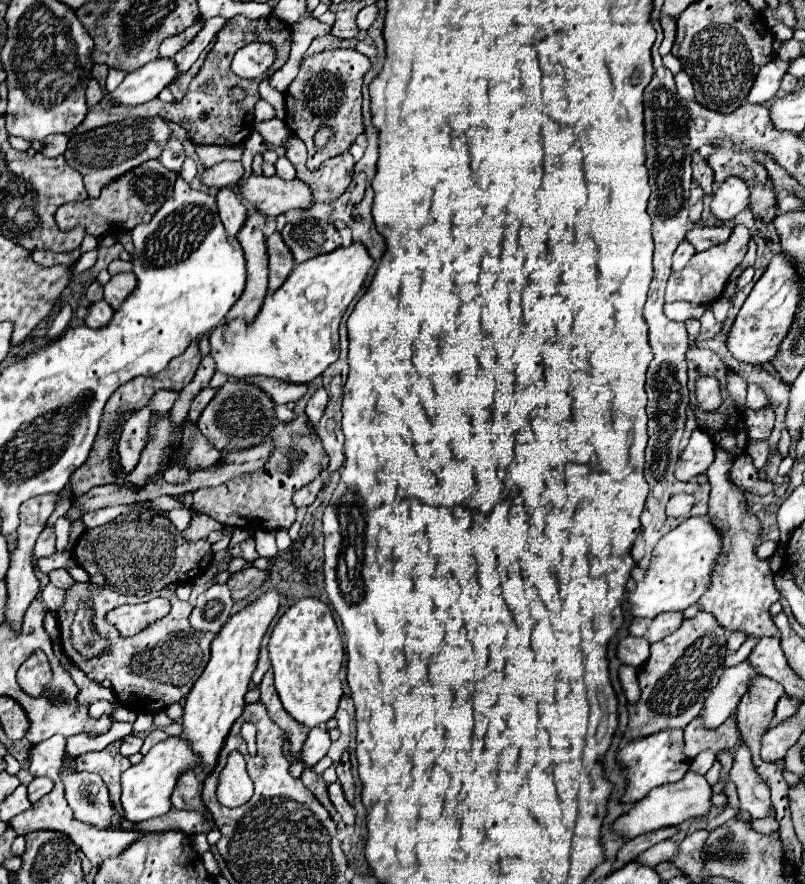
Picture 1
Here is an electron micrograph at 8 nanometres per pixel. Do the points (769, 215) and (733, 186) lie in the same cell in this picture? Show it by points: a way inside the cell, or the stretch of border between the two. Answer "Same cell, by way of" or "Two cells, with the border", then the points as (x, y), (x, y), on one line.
Two cells, with the border (715, 186), (723, 183), (732, 175), (743, 177), (751, 190), (749, 209)

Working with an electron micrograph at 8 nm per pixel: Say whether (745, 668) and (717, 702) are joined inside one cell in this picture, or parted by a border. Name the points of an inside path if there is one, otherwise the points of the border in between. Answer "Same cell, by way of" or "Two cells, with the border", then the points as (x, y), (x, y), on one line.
Same cell, by way of (729, 685)

